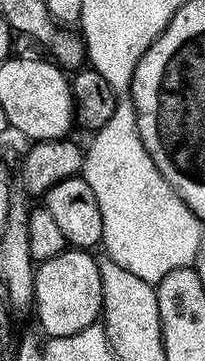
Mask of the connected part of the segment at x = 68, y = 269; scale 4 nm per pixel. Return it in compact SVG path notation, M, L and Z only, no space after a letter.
M66 249L58 257L50 257L36 268L36 301L34 315L40 318L45 336L70 337L93 326L103 312L102 277L97 256L88 249Z

